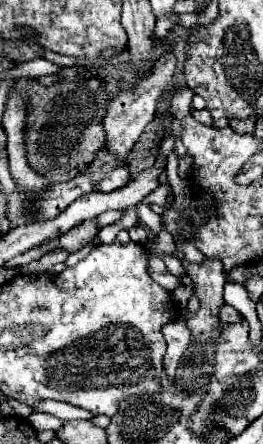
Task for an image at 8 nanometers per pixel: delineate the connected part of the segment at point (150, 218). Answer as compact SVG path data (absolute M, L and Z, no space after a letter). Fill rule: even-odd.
M139 203L137 205L138 216L141 221L146 224L155 234L161 230L161 216L151 210L149 205Z

